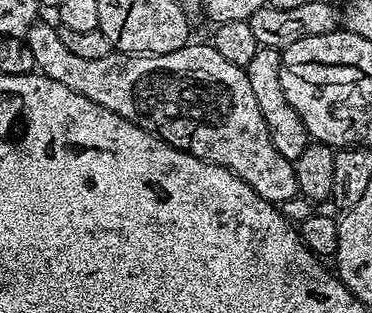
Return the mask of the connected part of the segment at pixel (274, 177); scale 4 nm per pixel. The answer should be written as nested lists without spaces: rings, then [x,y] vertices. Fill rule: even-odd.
[[[44,20],[34,22],[27,35],[31,56],[35,56],[35,64],[40,73],[46,74],[51,80],[67,84],[67,88],[87,96],[87,100],[95,100],[95,104],[103,104],[103,108],[111,108],[111,112],[131,120],[136,126],[154,131],[157,137],[167,144],[180,150],[187,147],[189,153],[196,158],[227,168],[235,176],[251,184],[251,188],[255,188],[259,197],[268,202],[280,204],[298,197],[297,173],[293,162],[279,156],[267,132],[263,112],[259,112],[255,92],[251,92],[251,80],[247,80],[242,67],[231,64],[231,60],[227,60],[224,56],[219,56],[219,52],[212,44],[205,46],[186,44],[183,48],[166,54],[128,55],[114,52],[99,60],[83,60],[83,56],[67,52],[63,40],[59,40],[57,35],[58,27],[50,22]]]

